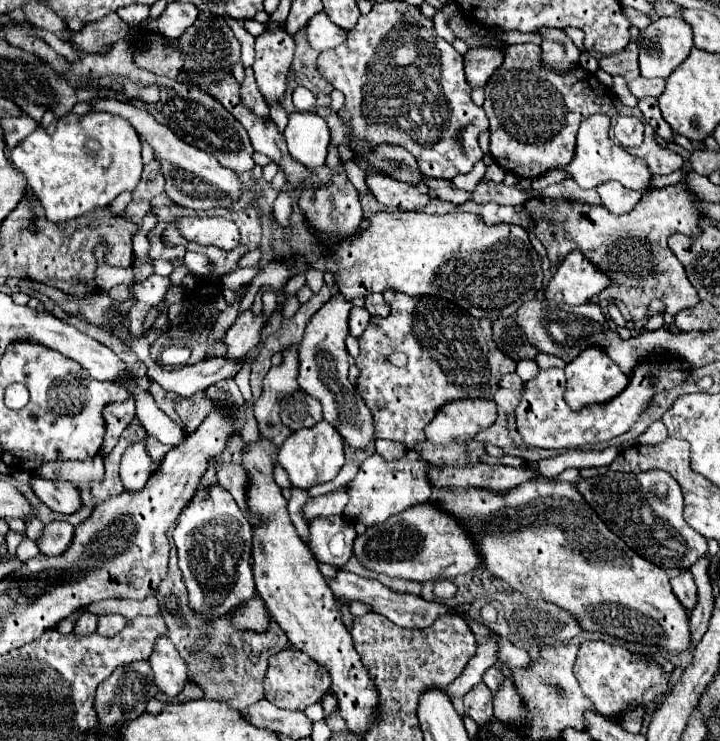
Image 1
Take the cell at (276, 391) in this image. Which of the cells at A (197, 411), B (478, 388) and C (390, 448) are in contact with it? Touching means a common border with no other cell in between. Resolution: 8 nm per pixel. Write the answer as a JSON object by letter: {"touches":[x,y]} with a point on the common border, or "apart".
{"A":"apart","B":"apart","C":"apart"}

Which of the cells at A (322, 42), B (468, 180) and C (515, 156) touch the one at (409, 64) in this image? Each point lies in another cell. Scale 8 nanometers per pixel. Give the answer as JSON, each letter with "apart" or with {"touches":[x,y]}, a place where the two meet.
{"A":{"touches":[336,46]},"B":{"touches":[468,172]},"C":{"touches":[486,117]}}

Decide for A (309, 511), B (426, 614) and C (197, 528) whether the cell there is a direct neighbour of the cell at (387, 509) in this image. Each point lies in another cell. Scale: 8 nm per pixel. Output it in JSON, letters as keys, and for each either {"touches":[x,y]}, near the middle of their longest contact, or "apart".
{"A":{"touches":[347,500]},"B":"apart","C":"apart"}

